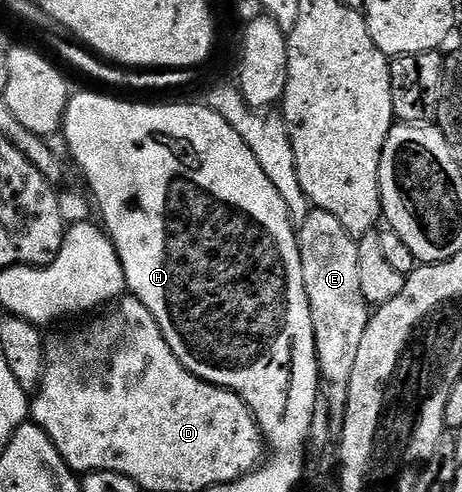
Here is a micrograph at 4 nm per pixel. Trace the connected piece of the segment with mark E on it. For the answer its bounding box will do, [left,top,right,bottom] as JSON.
[297,210,371,429]

